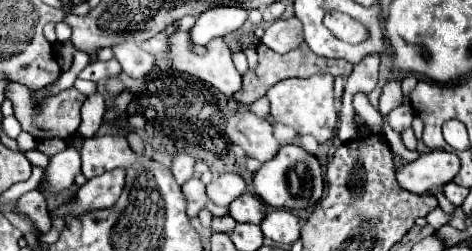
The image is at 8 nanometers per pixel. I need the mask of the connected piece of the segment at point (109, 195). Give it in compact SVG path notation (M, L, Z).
M115 168L109 170L105 174L101 174L99 178L91 178L87 180L79 192L77 192L77 202L73 206L61 206L55 212L59 216L63 216L67 210L73 212L83 212L83 210L99 210L99 208L107 208L111 204L117 202L117 198L121 196L125 184L125 168Z

